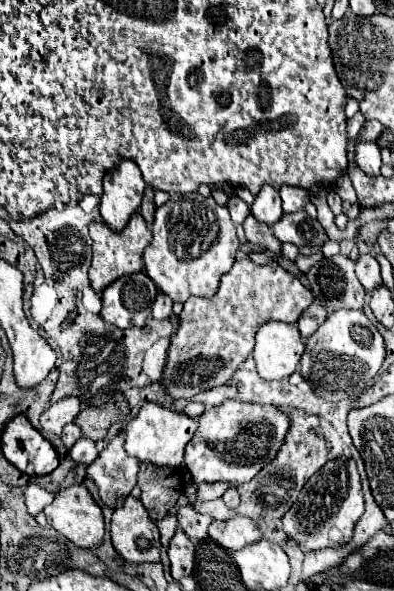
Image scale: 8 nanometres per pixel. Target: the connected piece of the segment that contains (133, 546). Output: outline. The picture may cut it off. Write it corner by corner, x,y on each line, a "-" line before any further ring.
127,497
125,503
113,511
111,537
115,551
131,563
157,563
159,561
159,529
151,521
143,503

